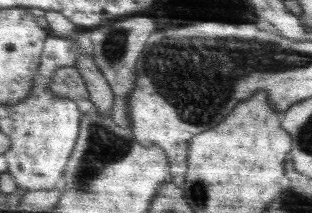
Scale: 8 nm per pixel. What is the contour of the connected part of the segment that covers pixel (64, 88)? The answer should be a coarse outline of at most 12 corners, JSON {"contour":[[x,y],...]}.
{"contour":[[76,66],[55,74],[51,91],[79,103],[85,115],[96,108]]}

